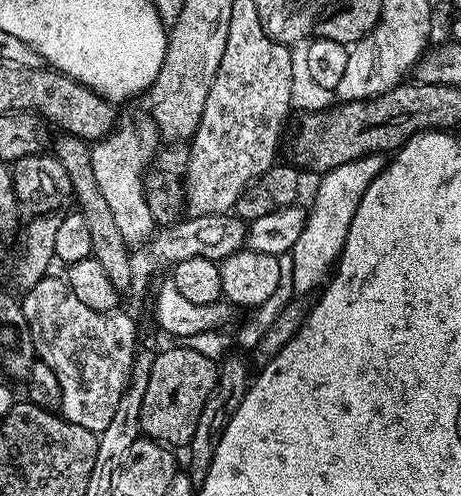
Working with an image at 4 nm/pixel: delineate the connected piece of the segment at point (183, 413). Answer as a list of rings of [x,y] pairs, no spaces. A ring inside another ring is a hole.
[[[174,344],[171,350],[157,351],[154,354],[152,372],[148,376],[148,392],[144,392],[144,404],[140,408],[140,418],[146,418],[142,425],[142,434],[147,438],[161,442],[170,448],[185,447],[196,432],[197,420],[209,400],[217,380],[219,367],[208,356],[201,355],[190,344]],[[152,414],[168,416],[172,424],[150,424]]]

